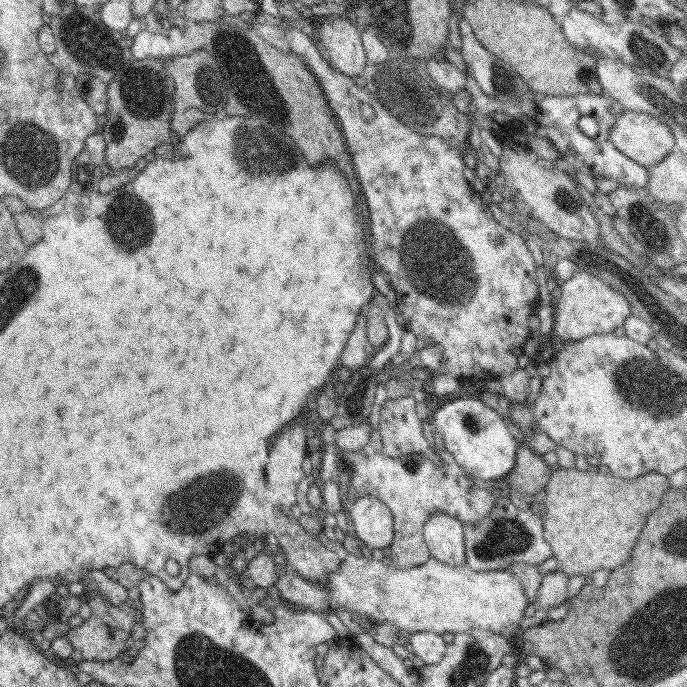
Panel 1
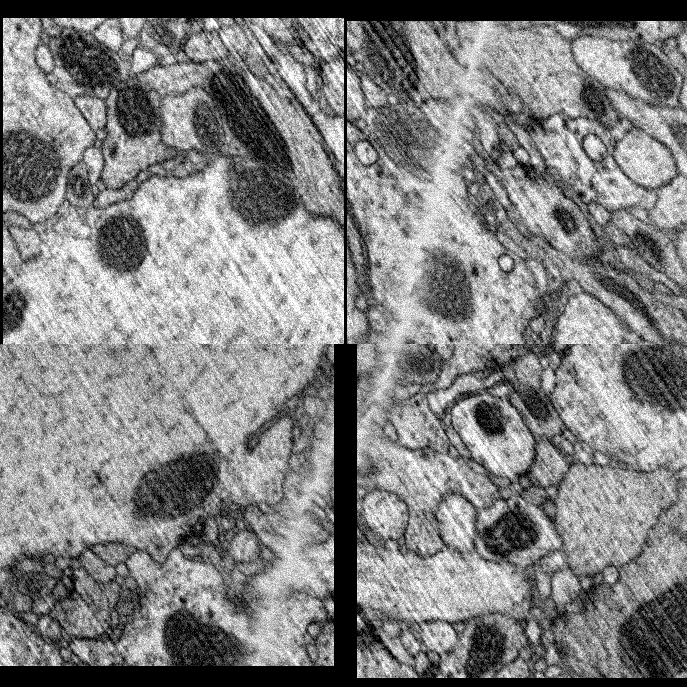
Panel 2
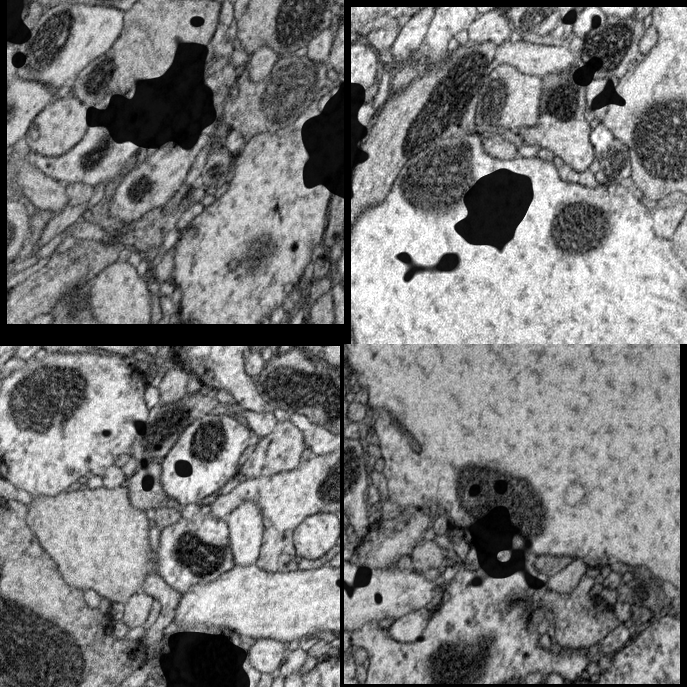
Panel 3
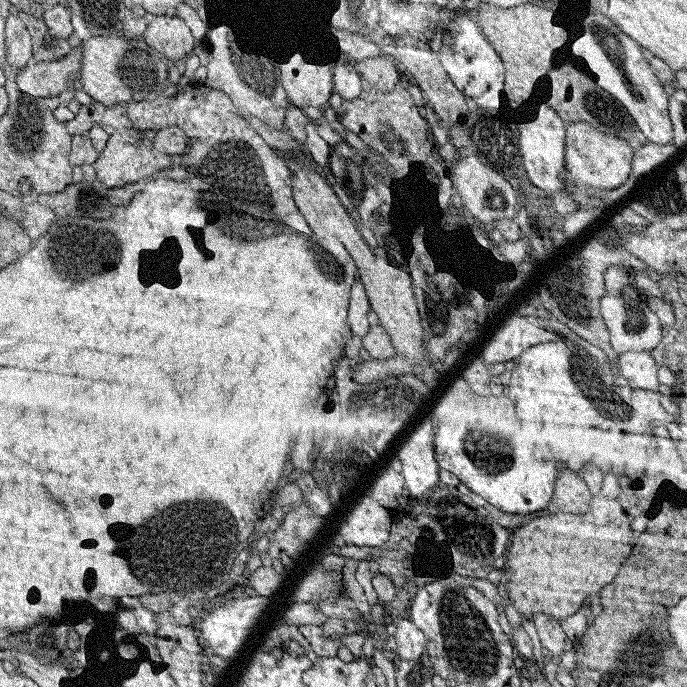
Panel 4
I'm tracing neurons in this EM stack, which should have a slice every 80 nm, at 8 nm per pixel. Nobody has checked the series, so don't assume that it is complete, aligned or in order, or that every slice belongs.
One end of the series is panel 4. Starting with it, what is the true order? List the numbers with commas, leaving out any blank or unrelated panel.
4, 3, 2, 1

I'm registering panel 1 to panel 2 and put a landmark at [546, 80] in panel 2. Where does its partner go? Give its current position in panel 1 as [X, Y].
[538, 58]

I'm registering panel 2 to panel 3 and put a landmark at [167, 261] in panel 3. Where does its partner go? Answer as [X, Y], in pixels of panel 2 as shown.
[532, 291]

